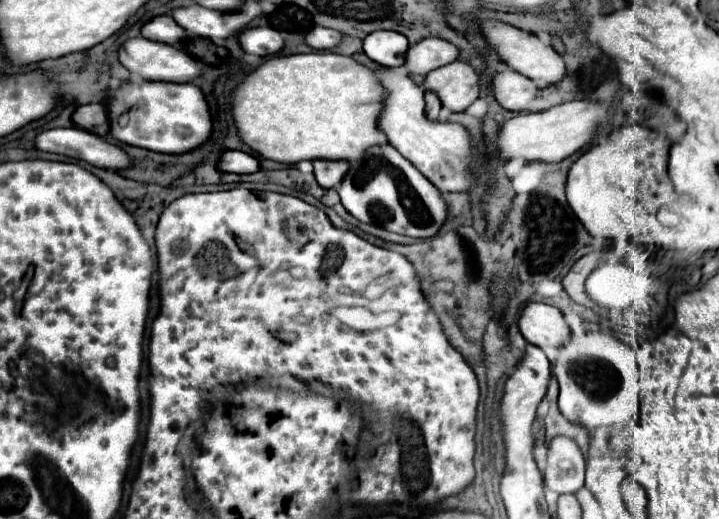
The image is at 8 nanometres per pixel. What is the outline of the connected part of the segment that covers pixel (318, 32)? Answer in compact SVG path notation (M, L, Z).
M314 26L304 34L304 44L308 44L314 50L328 50L334 48L342 40L342 34L336 30Z

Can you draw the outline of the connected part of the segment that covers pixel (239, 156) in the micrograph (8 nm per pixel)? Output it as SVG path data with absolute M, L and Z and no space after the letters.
M224 150L220 154L220 162L216 164L218 170L222 172L236 172L236 174L252 174L260 170L260 164L254 156L238 150Z

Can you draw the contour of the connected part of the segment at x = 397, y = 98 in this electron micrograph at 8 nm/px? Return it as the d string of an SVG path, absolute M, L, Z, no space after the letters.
M376 66L374 74L386 90L384 106L376 120L378 130L408 158L440 192L464 192L472 186L470 168L470 138L460 124L432 122L424 114L424 90L396 68Z

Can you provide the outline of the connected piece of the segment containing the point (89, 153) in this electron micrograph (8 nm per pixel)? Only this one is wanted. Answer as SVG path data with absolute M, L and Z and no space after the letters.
M76 126L44 130L34 138L34 144L42 152L64 154L114 172L132 166L130 156L122 148L108 144L104 138L94 136L92 132L80 130Z

